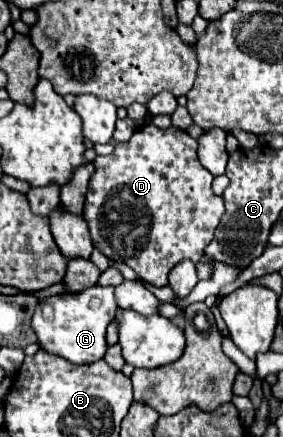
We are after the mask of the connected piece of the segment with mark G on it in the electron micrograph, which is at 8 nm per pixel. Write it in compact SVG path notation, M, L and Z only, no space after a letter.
M92 286L90 290L84 290L82 294L58 294L48 298L50 304L50 318L44 316L42 304L34 312L32 328L38 336L38 344L56 354L62 356L74 364L90 364L100 360L106 354L106 328L116 316L116 298L114 288L104 286Z

